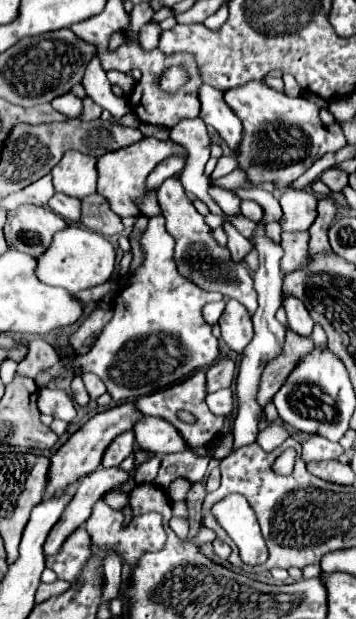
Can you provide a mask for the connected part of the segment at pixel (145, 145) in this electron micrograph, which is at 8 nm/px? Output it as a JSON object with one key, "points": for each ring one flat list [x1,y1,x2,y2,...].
{"points":[[143,138,131,146,125,146,125,148,119,148,115,152,109,152,105,156,101,156,97,160,97,170,99,170,99,184,97,184,97,190,109,200,111,204,111,210,115,214,119,214,121,218,125,216,139,216,139,208,135,206,135,200,145,196,147,188,145,188,145,180,149,176,149,172,163,160,167,160,169,156,183,156,187,158,187,150,173,142,173,140,157,140,157,138]]}

